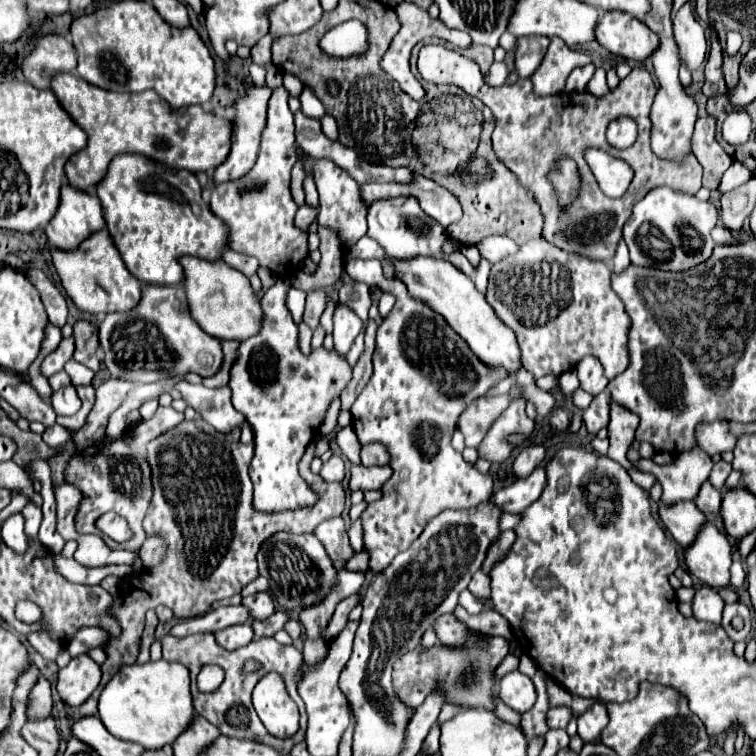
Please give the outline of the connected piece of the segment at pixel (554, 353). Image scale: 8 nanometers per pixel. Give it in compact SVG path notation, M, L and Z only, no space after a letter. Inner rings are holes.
M544 238L530 240L516 254L490 268L486 300L516 334L520 362L534 378L574 370L584 356L596 356L608 380L630 366L628 334L632 322L610 288L610 268L604 262L564 252Z

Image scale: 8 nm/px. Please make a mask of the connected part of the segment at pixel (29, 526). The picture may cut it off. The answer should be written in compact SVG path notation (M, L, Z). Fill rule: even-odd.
M30 502L24 510L22 510L22 516L26 520L24 524L24 532L26 532L26 538L28 540L34 540L38 536L38 528L40 528L40 522L42 522L42 510Z

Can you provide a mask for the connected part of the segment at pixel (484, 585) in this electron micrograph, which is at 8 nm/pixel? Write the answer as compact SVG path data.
M478 570L478 572L472 576L472 580L470 580L470 584L468 584L468 590L470 590L476 598L480 598L480 600L488 600L488 598L490 598L490 576L484 574L482 570Z

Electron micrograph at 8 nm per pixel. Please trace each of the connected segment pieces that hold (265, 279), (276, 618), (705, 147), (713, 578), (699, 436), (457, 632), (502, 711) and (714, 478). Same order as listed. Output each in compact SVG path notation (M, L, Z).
M259 267L257 275L262 282L262 289L256 293L259 301L263 298L265 292L275 283L275 276L266 268Z
M274 612L268 620L262 620L262 622L254 622L252 628L254 628L254 634L258 638L264 638L264 636L274 636L286 622L288 622L288 614L286 612Z
M710 116L697 119L692 136L692 152L704 168L704 188L720 186L722 174L732 164L732 158L716 142L716 119Z
M706 522L696 540L684 550L684 562L688 572L712 588L730 584L730 544L726 536L710 522Z
M700 422L696 426L696 442L700 448L704 448L710 456L734 450L736 438L728 432L728 422Z
M444 614L436 620L434 624L436 628L436 634L438 634L438 640L442 644L448 644L448 646L454 646L454 644L464 644L466 640L466 632L468 628L464 624L460 624L452 614Z
M495 693L494 699L496 700L496 708L493 711L494 714L504 722L510 723L514 726L519 726L521 722L521 714L504 704L500 700L498 693Z
M720 460L720 462L716 462L714 464L714 468L712 468L712 472L710 472L710 482L716 486L716 488L724 488L724 482L726 482L726 478L728 478L728 474L730 474L732 470L730 470L730 464L726 464L724 460Z

